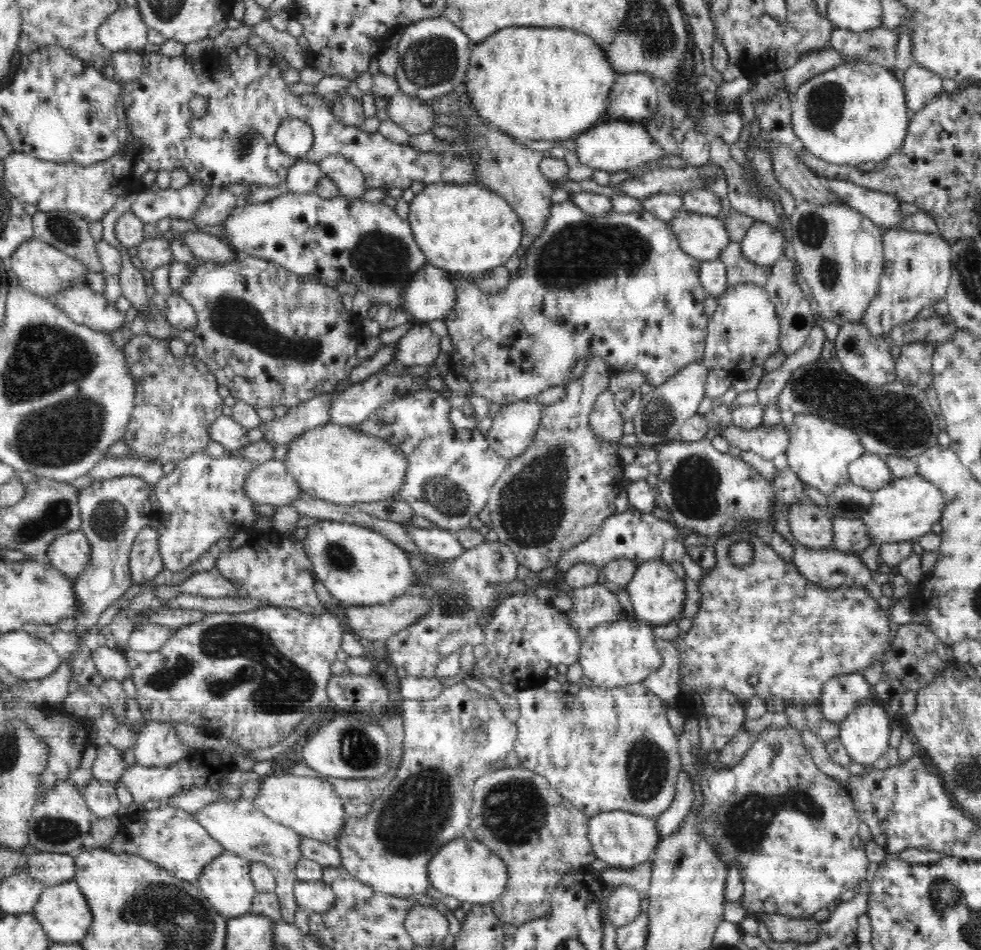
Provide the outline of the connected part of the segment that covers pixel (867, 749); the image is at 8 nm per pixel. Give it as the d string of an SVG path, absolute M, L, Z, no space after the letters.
M857 706L848 716L839 723L839 739L845 746L846 752L854 763L863 766L872 766L882 756L889 746L889 732L895 716L880 706Z

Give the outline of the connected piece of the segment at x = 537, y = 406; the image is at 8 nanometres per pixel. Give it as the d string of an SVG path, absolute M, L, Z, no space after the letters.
M533 398L504 405L488 430L487 441L492 450L507 459L520 456L536 436L543 406Z

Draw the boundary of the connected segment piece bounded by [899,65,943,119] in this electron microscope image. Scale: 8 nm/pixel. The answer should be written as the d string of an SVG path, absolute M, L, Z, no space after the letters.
M910 66L899 76L904 87L909 119L942 92L943 79L924 66Z

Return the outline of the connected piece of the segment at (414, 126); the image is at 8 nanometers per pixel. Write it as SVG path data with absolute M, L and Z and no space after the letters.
M398 92L387 98L386 112L392 122L401 126L410 135L431 132L432 124L440 121L431 105L420 99Z

